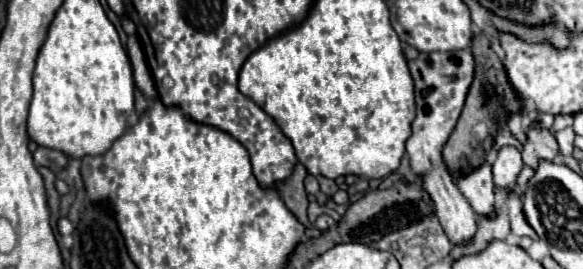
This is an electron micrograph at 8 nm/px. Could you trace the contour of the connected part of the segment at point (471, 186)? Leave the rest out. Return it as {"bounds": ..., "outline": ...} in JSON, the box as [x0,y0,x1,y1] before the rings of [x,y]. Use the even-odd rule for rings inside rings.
{"bounds":[458,164,496,218],"outline":[[[490,164],[476,168],[468,176],[462,176],[458,180],[458,188],[478,216],[484,218],[494,216],[496,208],[494,208],[494,182],[492,182]]]}

